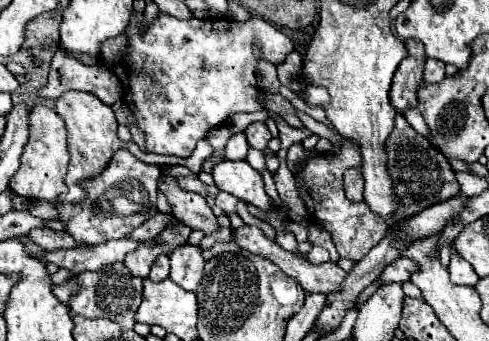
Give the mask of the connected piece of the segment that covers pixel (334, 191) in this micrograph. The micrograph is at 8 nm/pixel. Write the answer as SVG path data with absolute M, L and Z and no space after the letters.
M343 139L341 151L337 155L327 153L327 155L313 155L307 159L307 163L301 167L299 173L295 173L295 183L299 197L305 201L309 217L319 223L325 231L329 231L337 253L341 257L347 257L351 261L359 261L361 257L367 255L385 235L387 235L387 221L383 221L377 213L369 211L367 203L355 203L345 197L345 187L343 187L343 171L347 169L361 169L361 153L359 145L353 141Z

